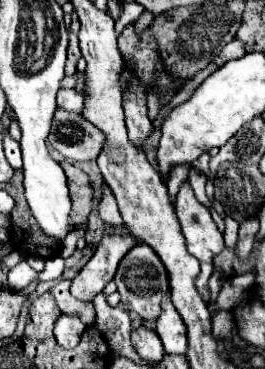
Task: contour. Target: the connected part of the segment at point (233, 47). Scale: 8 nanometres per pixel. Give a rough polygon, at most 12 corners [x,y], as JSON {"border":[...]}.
{"border":[[241,40],[229,42],[219,58],[215,60],[223,66],[227,60],[245,56],[245,44]]}

